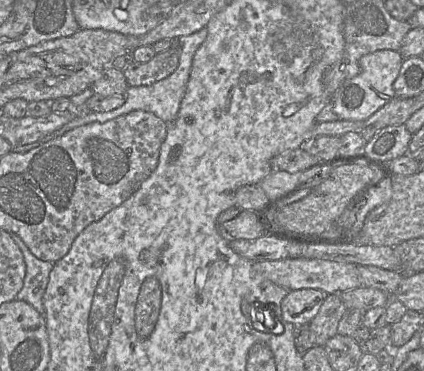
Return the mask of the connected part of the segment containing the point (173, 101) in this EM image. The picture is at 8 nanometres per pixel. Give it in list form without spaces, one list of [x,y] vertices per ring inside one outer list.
[[[202,28],[193,34],[179,38],[180,59],[176,70],[168,77],[152,85],[129,86],[126,91],[125,103],[115,110],[97,113],[97,121],[95,122],[106,122],[108,120],[115,119],[119,116],[128,114],[135,110],[143,110],[151,112],[156,116],[158,116],[163,121],[165,121],[167,124],[171,124],[177,118],[182,99],[186,92],[186,87],[190,77],[193,57],[197,49],[205,41],[207,34],[208,34],[207,28]]]

